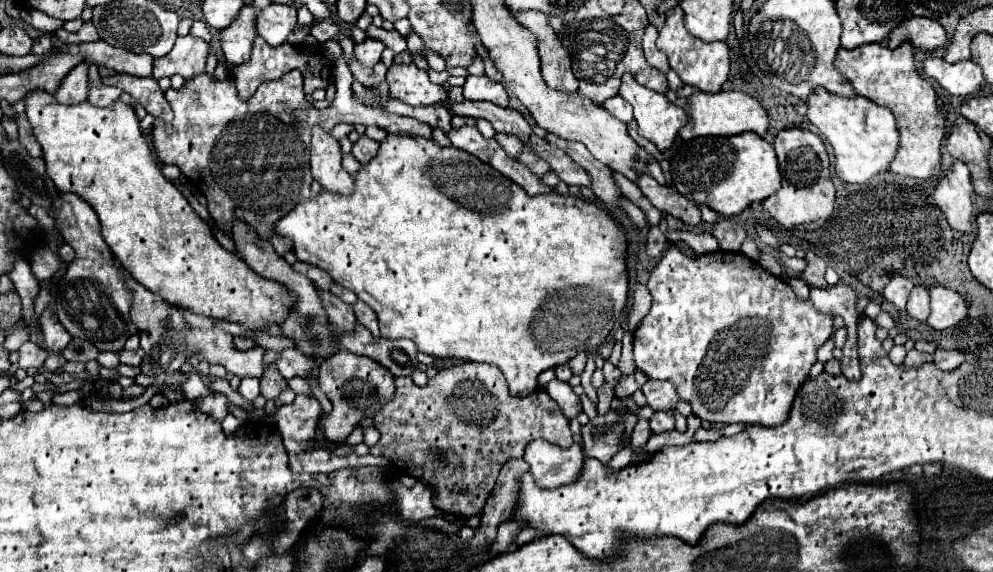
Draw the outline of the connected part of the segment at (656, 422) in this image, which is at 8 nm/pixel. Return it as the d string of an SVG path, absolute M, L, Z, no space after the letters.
M657 411L653 417L651 417L651 429L653 433L665 433L665 431L673 431L675 429L675 419L673 415L665 413L665 411Z

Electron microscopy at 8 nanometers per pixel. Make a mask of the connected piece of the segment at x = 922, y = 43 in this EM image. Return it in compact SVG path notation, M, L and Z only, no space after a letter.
M909 17L901 25L897 25L897 29L893 29L893 33L889 33L887 47L895 49L905 41L909 41L911 45L915 45L919 49L933 51L933 49L945 47L947 35L945 35L945 29L935 19Z

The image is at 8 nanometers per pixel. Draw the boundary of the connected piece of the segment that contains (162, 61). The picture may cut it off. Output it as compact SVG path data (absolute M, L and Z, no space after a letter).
M193 35L177 37L173 49L165 57L157 57L153 65L153 77L171 77L179 73L183 79L191 79L193 75L205 73L205 61L209 55L209 45L203 39Z

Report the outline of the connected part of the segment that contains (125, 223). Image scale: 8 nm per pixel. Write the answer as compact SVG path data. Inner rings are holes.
M35 91L35 93L29 93L29 97L25 97L25 113L29 117L29 123L33 127L33 135L37 137L37 141L41 143L43 147L43 157L45 157L45 163L47 163L47 173L49 177L53 179L53 183L57 185L59 191L71 191L71 193L77 193L81 195L99 215L99 221L101 221L101 233L103 233L103 239L105 243L111 247L115 259L133 275L137 277L137 281L141 285L145 285L149 291L153 291L155 295L161 295L165 301L169 301L171 305L179 307L179 309L187 309L191 313L197 313L197 315L205 315L205 317L211 317L211 319L227 319L231 323L239 323L243 325L245 329L249 331L269 331L271 327L279 327L281 321L285 321L285 317L289 317L289 305L293 305L293 297L289 297L289 293L285 293L285 287L281 283L275 283L275 281L269 281L269 279L263 279L259 277L255 271L251 271L243 259L239 259L235 253L223 249L217 239L213 237L211 233L211 227L191 209L189 201L183 197L183 193L163 177L161 169L157 167L155 163L155 157L153 153L149 151L149 145L139 129L139 119L133 111L133 107L117 101L117 107L95 107L91 103L81 103L81 105L59 105L51 93L45 93L45 91Z

